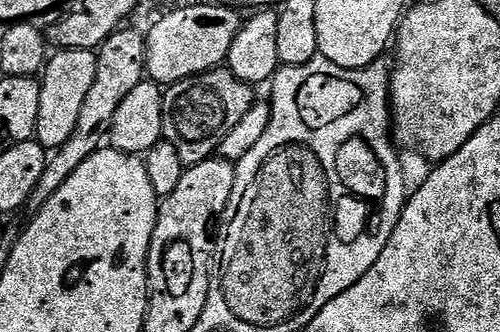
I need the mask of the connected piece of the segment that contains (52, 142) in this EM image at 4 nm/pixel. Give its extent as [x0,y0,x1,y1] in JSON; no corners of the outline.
[35,49,97,151]

